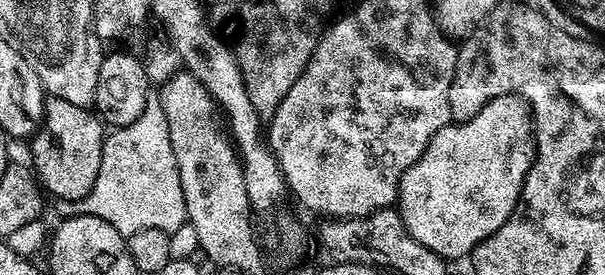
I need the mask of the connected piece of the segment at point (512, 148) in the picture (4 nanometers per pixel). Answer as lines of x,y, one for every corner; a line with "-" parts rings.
506,93
500,97
495,97
493,100
485,102
481,111
477,111
477,115
473,115
468,121
446,125
441,131
437,131
437,135
433,135
433,139
425,147
425,151
417,159
417,163
413,163
413,167
409,167
409,171
405,171
405,175
399,180
399,196
397,198
399,217
405,223
409,235
413,235
413,239
417,239
417,243
429,247
429,251
433,251
439,257
444,259
452,259
451,257
470,258
471,252
482,241
489,239
489,235
497,232
509,219
509,215
513,215
515,205
519,202
519,193
523,190
523,179
527,176
527,169
531,166
532,160
533,122
530,104
516,93

